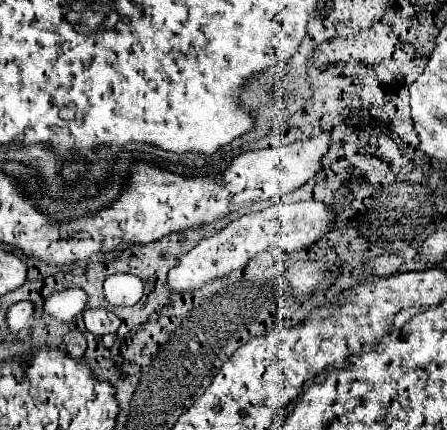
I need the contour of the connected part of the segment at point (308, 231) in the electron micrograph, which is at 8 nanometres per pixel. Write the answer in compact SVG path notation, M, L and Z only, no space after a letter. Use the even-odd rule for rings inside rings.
M297 202L297 204L273 204L261 212L245 214L237 220L233 220L229 226L225 226L215 236L203 238L191 252L187 252L179 266L175 266L169 272L169 286L175 292L195 290L205 286L207 282L215 280L217 276L225 276L239 266L243 266L249 258L255 254L271 248L273 244L285 244L285 252L301 250L303 246L309 246L317 240L317 236L329 232L335 212L329 210L323 202Z

